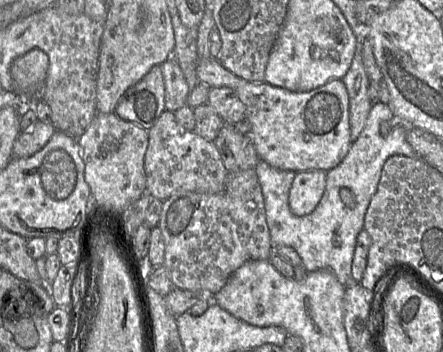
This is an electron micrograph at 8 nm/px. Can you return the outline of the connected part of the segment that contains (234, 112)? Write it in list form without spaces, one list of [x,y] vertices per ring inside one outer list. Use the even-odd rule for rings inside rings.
[[[210,88],[207,104],[215,109],[225,123],[235,124],[245,120],[246,107],[231,88]]]

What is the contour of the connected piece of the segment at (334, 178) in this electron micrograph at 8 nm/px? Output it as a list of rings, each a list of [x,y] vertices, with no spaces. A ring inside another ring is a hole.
[[[382,102],[373,104],[362,132],[351,143],[347,155],[326,173],[326,187],[320,202],[310,214],[301,217],[291,212],[288,202],[296,172],[274,168],[259,159],[255,170],[262,189],[272,246],[295,249],[307,272],[327,269],[343,286],[353,283],[351,269],[357,235],[364,229],[365,213],[377,190],[385,161],[393,155],[419,157],[406,140],[409,128],[394,118],[388,105]],[[383,121],[391,125],[390,133],[384,137],[379,131]]]

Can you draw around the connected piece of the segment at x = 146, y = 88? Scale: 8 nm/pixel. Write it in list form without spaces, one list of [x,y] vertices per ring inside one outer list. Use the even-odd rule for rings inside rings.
[[[160,65],[150,71],[120,97],[115,113],[145,130],[151,129],[165,111],[165,86]]]

